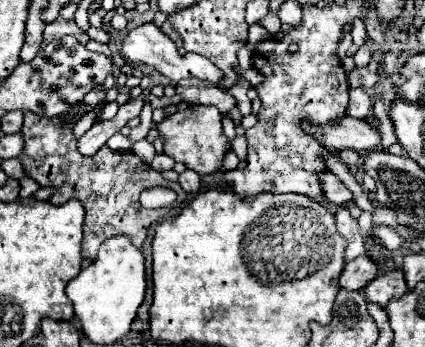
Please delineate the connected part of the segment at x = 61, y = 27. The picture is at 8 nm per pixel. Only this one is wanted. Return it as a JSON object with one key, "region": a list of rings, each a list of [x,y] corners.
{"region":[[[58,17],[56,21],[46,23],[46,27],[44,27],[44,43],[42,43],[42,45],[50,43],[50,41],[54,41],[54,39],[60,39],[60,37],[64,37],[64,35],[72,35],[72,37],[76,37],[80,43],[86,43],[86,41],[88,41],[88,35],[82,35],[82,29],[74,23],[74,19],[66,21],[66,19]]]}

